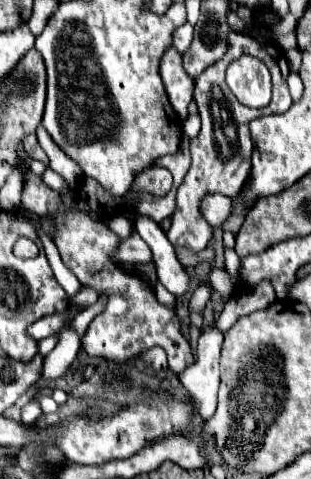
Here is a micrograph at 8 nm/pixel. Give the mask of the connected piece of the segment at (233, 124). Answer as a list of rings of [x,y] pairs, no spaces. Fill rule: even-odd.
[[[231,32],[227,34],[227,52],[225,56],[215,62],[213,66],[209,66],[201,76],[197,76],[193,80],[195,88],[193,88],[193,100],[197,104],[199,110],[199,118],[201,118],[201,132],[195,140],[191,140],[191,170],[187,172],[183,184],[177,190],[177,214],[173,214],[171,220],[171,228],[167,230],[167,240],[171,242],[171,246],[177,250],[179,246],[183,248],[193,248],[193,252],[201,252],[211,238],[213,228],[201,218],[199,212],[199,202],[205,194],[209,192],[219,192],[223,196],[237,196],[249,176],[249,166],[251,166],[251,152],[253,152],[253,144],[249,138],[249,122],[261,116],[269,116],[269,114],[281,114],[287,112],[289,106],[293,104],[289,88],[287,88],[287,62],[285,58],[281,58],[281,68],[277,64],[277,60],[271,56],[267,46],[261,46],[259,42],[255,42],[249,34],[237,34]],[[249,54],[255,56],[259,60],[263,60],[273,76],[273,100],[269,106],[253,110],[253,108],[245,108],[243,104],[239,104],[239,100],[233,96],[233,92],[229,90],[229,86],[225,86],[225,68],[229,66],[229,62],[237,60],[239,56]]]

